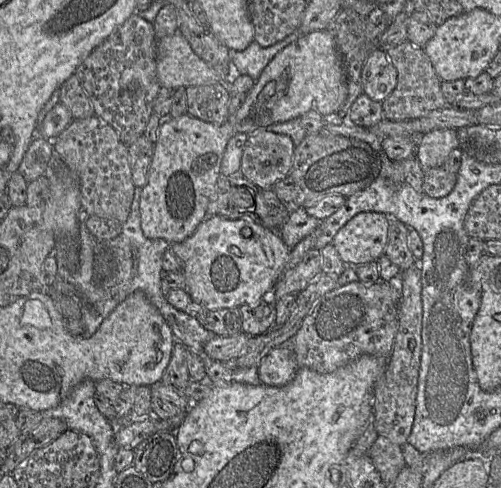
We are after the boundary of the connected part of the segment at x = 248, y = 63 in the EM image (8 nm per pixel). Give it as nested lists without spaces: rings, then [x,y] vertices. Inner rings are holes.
[[[299,31],[288,35],[283,40],[269,47],[262,47],[256,41],[242,50],[229,49],[229,58],[235,73],[250,76],[255,82],[259,79],[264,68],[285,47],[299,39],[303,34]]]

